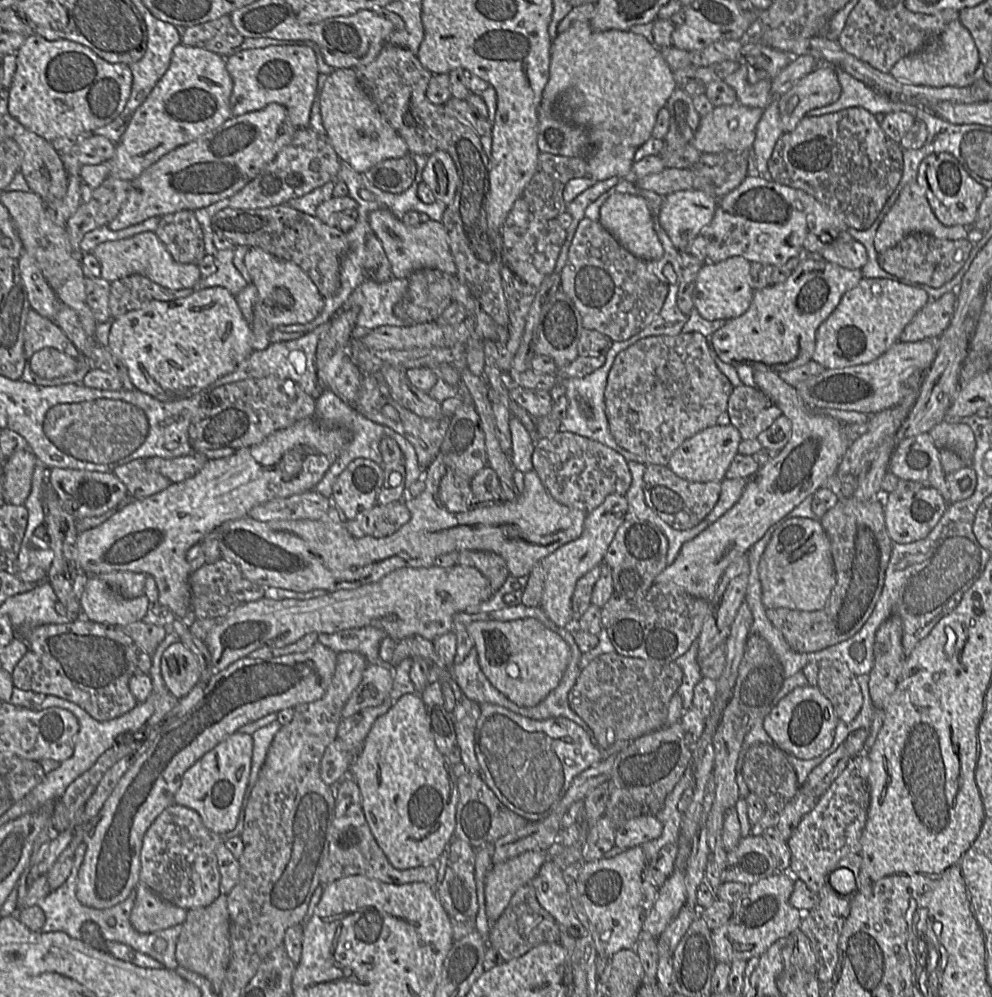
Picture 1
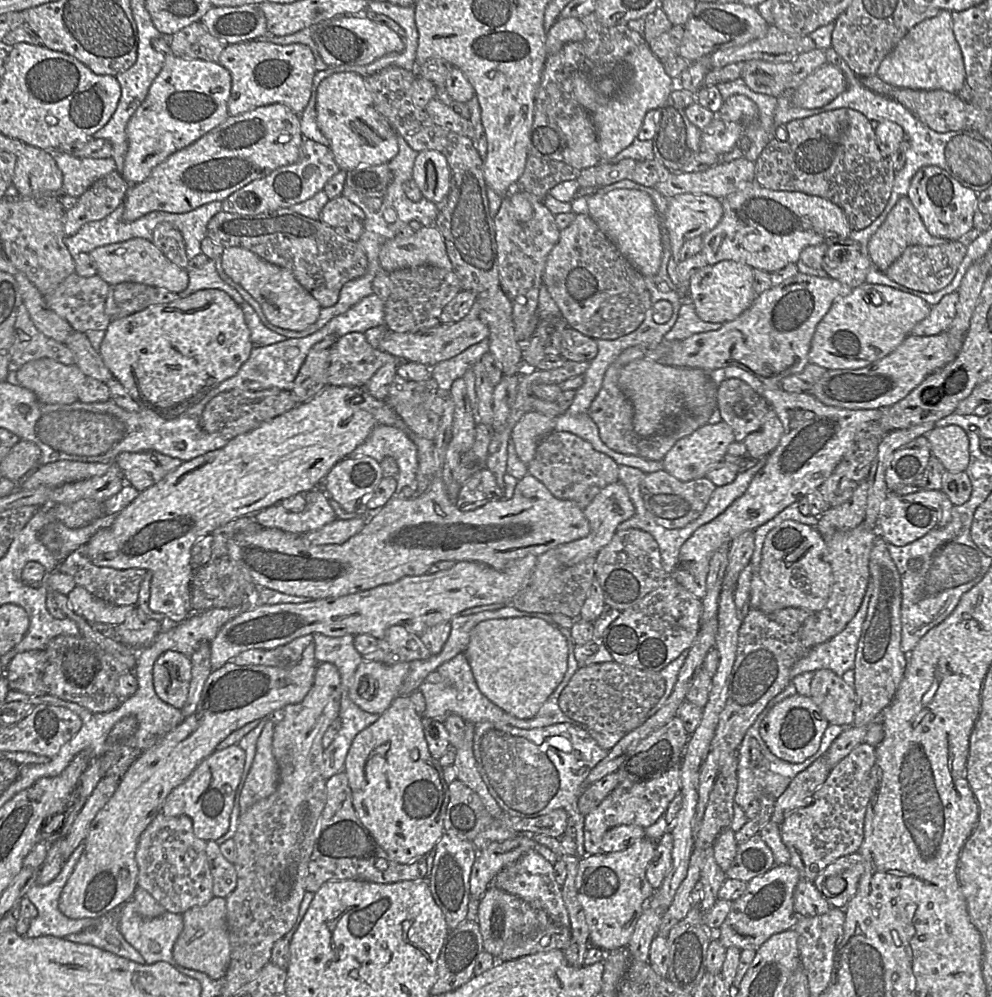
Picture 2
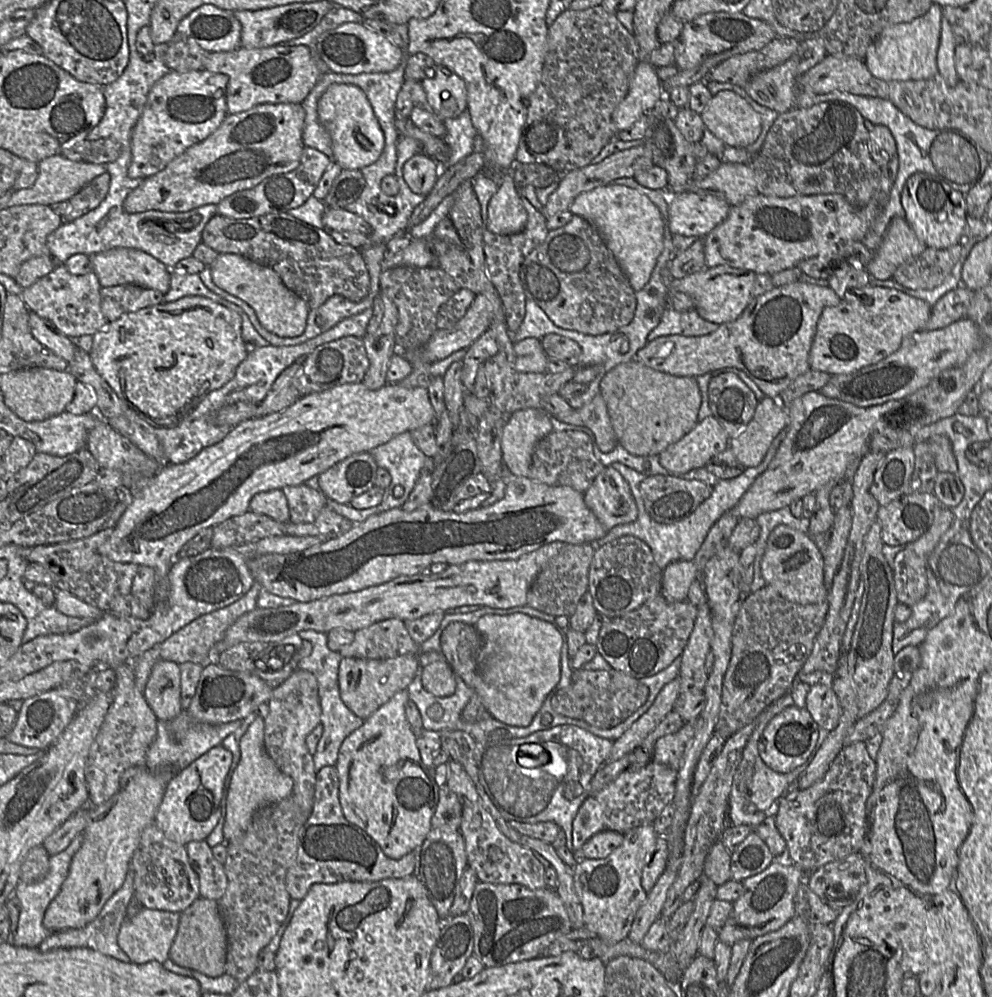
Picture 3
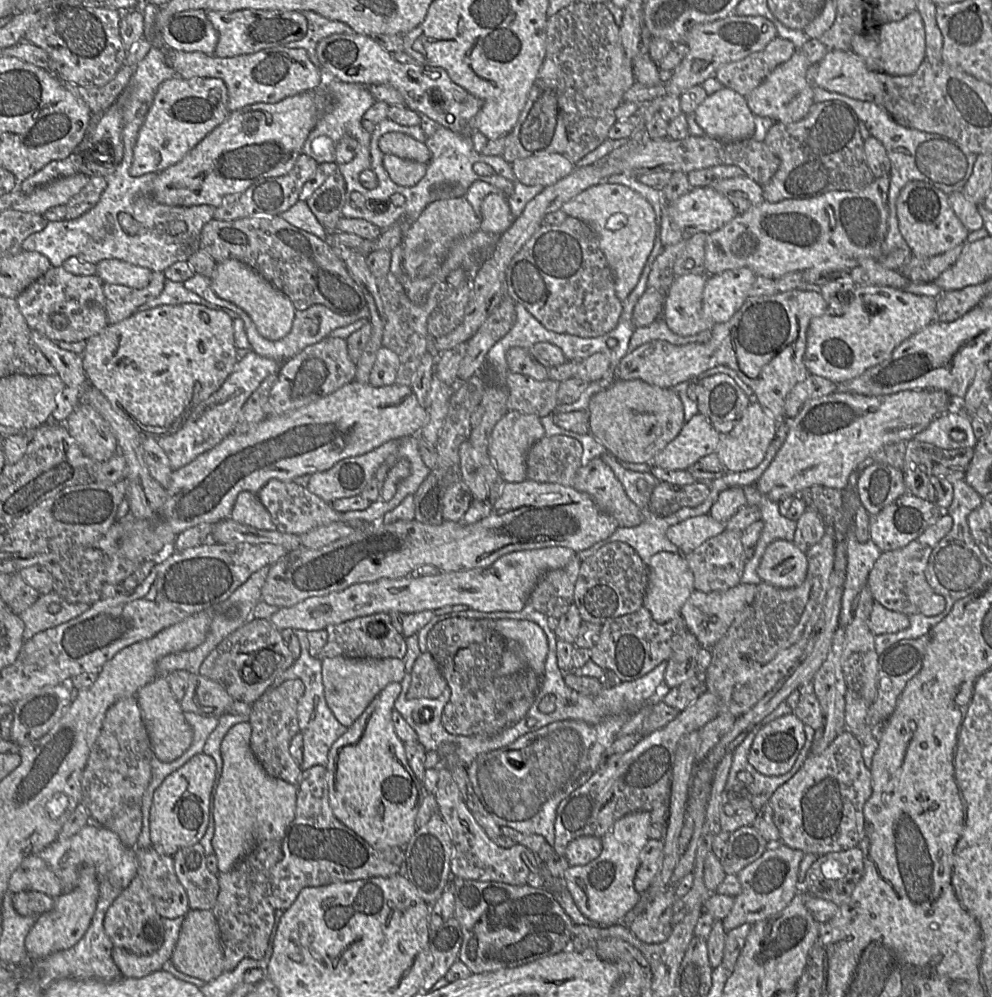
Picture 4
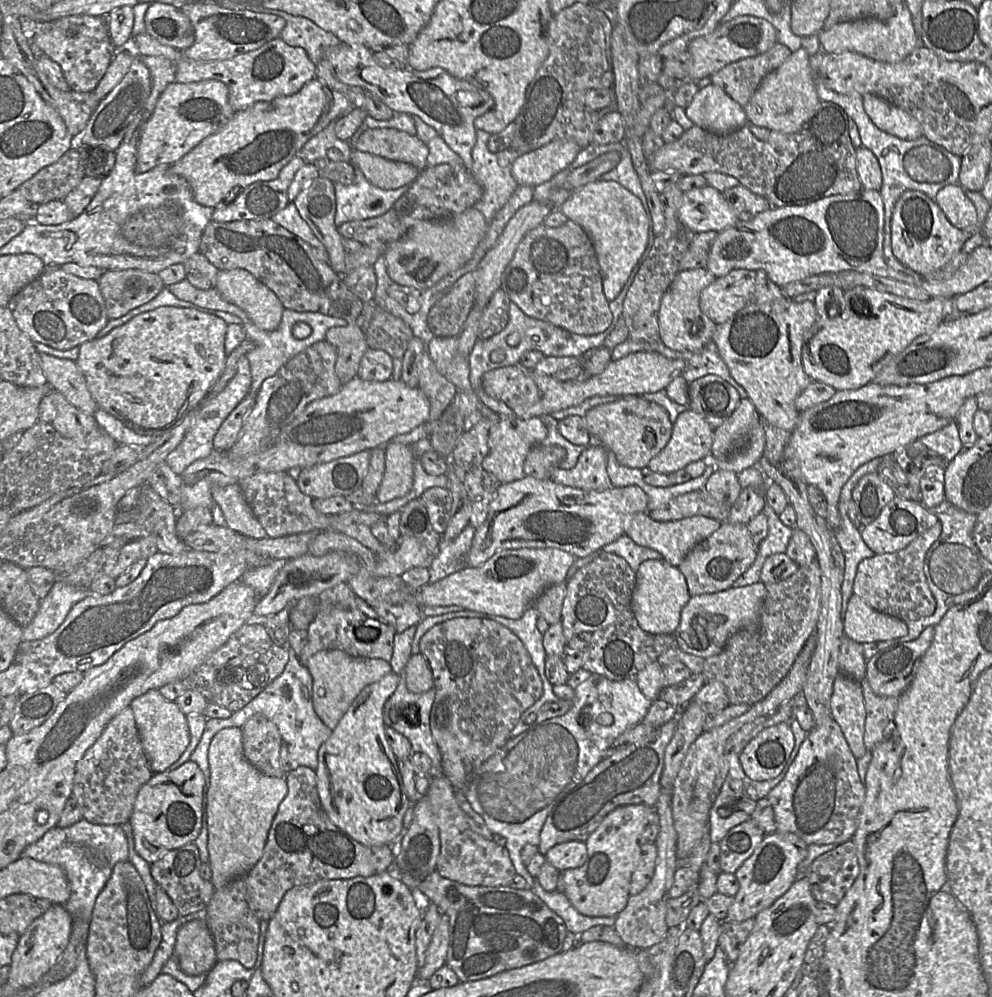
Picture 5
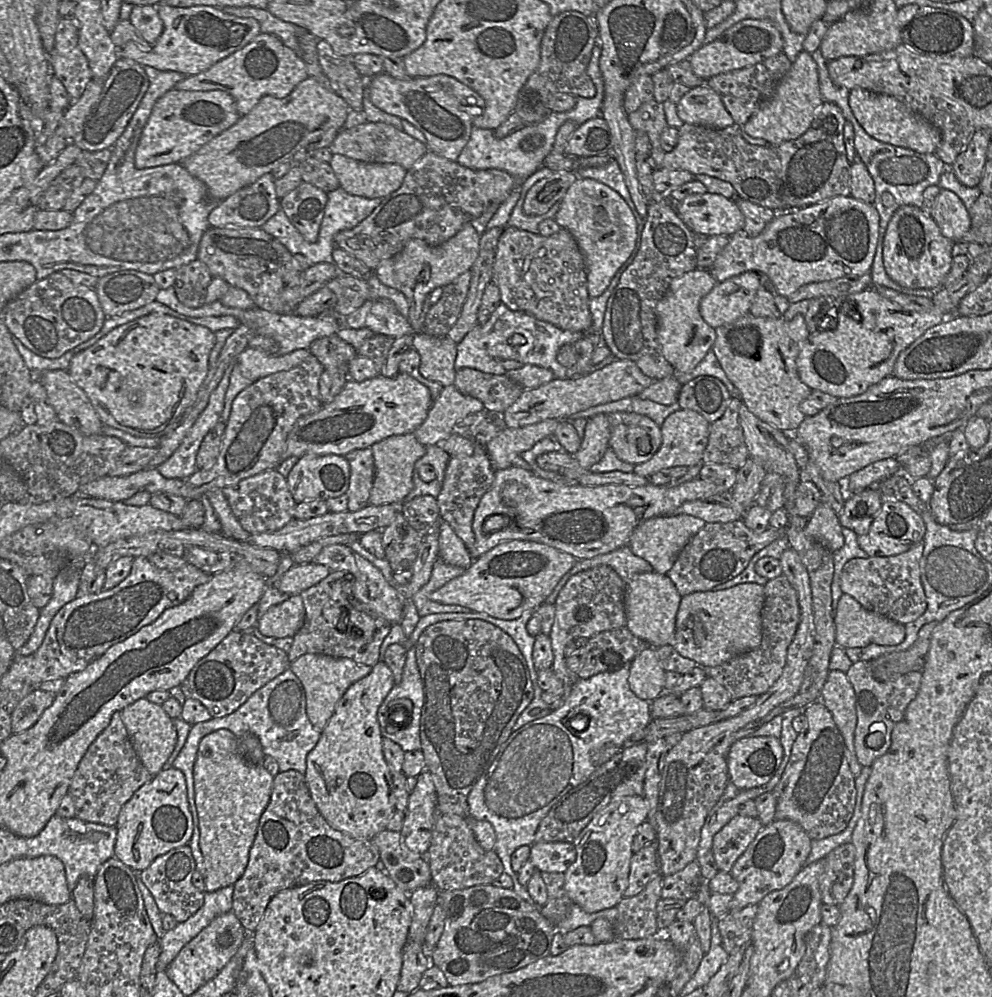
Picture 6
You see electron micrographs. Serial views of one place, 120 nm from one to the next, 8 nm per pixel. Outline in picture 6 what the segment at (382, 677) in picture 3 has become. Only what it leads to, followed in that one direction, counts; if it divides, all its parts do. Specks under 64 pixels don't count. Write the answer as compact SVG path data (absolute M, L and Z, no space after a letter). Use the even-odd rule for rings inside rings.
M304 654L291 662L289 668L303 686L307 717L312 726L320 732L333 715L337 702L348 687L372 670L372 666L357 663L349 658L322 654Z

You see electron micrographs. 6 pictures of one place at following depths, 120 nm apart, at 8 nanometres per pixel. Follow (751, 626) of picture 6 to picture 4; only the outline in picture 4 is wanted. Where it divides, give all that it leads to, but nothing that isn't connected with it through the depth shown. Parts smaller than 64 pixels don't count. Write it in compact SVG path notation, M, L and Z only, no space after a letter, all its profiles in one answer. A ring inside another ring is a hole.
M742 583L725 591L701 592L694 589L681 608L680 615L700 646L711 649L725 635L735 618L753 602L756 591L757 585Z

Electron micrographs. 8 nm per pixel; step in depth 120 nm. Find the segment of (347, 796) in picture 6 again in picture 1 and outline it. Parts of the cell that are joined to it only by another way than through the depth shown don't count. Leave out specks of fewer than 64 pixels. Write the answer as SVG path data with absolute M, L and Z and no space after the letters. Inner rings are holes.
M421 694L401 696L384 715L375 720L349 767L348 775L360 789L362 808L371 833L394 868L405 870L434 864L455 838L458 778L453 772L453 765L435 745Z

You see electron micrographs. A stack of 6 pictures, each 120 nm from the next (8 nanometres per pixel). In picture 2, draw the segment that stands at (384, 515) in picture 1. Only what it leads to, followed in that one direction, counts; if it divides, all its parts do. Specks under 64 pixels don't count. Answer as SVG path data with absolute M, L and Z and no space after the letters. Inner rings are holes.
M362 517L335 519L331 523L305 534L303 537L313 545L341 544L360 532L367 521Z

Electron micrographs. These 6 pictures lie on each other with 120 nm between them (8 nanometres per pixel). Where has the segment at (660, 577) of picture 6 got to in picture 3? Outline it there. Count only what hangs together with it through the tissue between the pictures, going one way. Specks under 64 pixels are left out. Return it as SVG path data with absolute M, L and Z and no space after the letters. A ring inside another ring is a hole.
M678 560L663 569L660 594L669 602L686 600L692 582L698 577L693 560Z

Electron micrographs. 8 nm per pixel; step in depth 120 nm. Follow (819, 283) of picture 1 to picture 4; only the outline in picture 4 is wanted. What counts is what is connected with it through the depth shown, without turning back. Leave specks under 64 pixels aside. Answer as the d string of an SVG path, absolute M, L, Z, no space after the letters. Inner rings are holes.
M798 289L777 292L771 296L748 297L729 321L713 325L712 336L708 342L680 346L663 340L648 342L622 358L616 370L616 379L641 380L660 388L673 389L677 384L695 380L699 374L708 369L719 365L727 366L753 390L758 403L766 412L777 421L783 421L786 419L784 405L787 395L797 383L810 374L804 365L808 326L813 318L825 313L827 306L821 293Z

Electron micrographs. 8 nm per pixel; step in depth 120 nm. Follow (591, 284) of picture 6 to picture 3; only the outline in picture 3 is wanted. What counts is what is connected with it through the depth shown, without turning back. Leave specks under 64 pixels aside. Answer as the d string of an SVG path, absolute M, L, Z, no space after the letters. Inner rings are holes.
M606 185L580 194L568 211L585 218L595 226L633 290L641 290L649 281L663 249L664 223L658 207L636 189Z

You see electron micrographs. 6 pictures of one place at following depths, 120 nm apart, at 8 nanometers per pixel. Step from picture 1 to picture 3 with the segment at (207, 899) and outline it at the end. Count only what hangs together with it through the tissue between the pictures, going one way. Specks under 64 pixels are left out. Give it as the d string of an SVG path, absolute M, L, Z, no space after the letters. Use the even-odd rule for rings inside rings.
M155 823L143 831L131 860L131 870L135 898L143 907L182 913L201 898L199 876L191 867L185 846L166 838Z

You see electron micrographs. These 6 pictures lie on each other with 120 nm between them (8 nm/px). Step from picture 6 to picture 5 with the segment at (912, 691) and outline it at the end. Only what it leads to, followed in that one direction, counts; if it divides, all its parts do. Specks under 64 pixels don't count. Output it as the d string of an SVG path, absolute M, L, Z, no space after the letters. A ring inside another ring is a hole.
M866 679L860 682L860 686L866 710L863 741L866 749L872 751L892 733L899 697L876 695Z

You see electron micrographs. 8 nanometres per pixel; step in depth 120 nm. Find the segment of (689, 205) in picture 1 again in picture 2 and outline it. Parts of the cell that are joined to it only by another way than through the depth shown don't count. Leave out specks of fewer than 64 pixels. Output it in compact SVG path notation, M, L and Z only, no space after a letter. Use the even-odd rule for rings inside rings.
M686 193L669 199L662 223L669 233L677 264L683 244L714 229L722 219L723 212L723 201L706 194Z

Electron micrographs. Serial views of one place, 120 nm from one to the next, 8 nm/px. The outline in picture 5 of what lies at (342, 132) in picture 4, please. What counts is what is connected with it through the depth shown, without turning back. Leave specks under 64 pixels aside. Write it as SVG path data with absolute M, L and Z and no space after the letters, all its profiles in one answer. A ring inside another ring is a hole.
M335 121L330 122L318 134L310 138L300 151L306 163L316 163L327 158L326 153L330 148L338 148L342 153L342 161L349 162L353 147L349 141L339 139L334 130Z

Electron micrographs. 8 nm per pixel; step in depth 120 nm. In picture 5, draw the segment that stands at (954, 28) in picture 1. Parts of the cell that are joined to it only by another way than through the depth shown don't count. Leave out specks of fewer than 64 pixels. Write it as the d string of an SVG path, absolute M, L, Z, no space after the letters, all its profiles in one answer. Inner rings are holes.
M904 2L897 5L895 13L888 20L865 18L834 25L819 34L821 49L826 53L856 52L882 62L899 62L920 45L913 26L912 15Z

